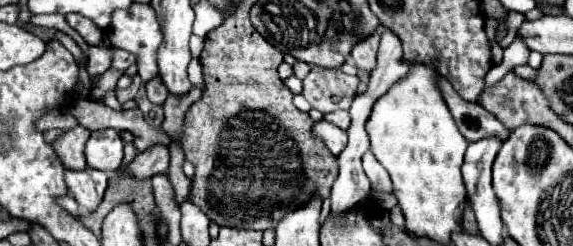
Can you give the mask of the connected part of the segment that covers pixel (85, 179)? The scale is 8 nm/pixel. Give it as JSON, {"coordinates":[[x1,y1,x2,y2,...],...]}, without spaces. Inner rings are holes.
{"coordinates":[[85,168,81,172,65,170,65,184,69,188,69,194,79,202,79,206,95,212,107,188,107,174,95,168]]}

